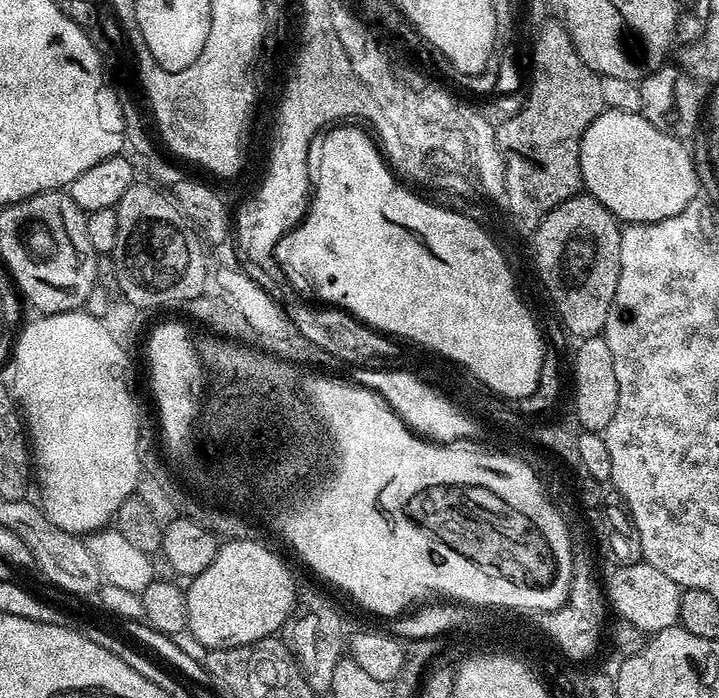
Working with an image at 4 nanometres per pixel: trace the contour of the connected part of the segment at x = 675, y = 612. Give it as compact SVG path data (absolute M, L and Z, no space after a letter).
M643 562L622 564L615 570L617 572L606 580L606 600L619 619L634 622L634 626L638 626L638 630L645 634L677 627L682 593L680 585L666 578L662 570L654 570L654 566Z

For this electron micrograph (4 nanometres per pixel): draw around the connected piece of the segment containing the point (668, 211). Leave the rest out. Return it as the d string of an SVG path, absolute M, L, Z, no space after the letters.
M607 109L600 113L586 130L580 147L580 169L583 187L602 206L612 211L617 221L628 224L649 224L670 218L697 199L700 180L696 177L696 164L685 146L675 136L656 129L640 112L626 114L622 110Z

